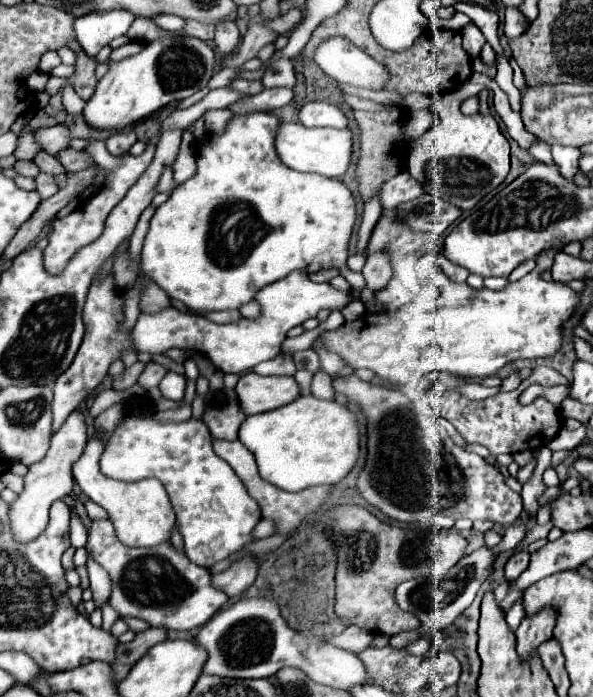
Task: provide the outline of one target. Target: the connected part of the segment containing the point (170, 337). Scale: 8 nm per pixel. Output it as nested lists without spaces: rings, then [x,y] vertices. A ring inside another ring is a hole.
[[[293,272],[265,288],[261,288],[255,296],[261,304],[261,318],[231,324],[213,324],[197,314],[183,314],[177,308],[167,308],[159,314],[139,314],[137,324],[131,332],[137,352],[163,354],[169,348],[193,348],[205,354],[213,366],[225,374],[229,372],[247,372],[259,362],[271,360],[281,352],[281,342],[287,332],[305,322],[307,318],[315,318],[321,310],[341,310],[349,304],[349,294],[335,290],[331,284],[317,284],[307,278],[307,272]]]

